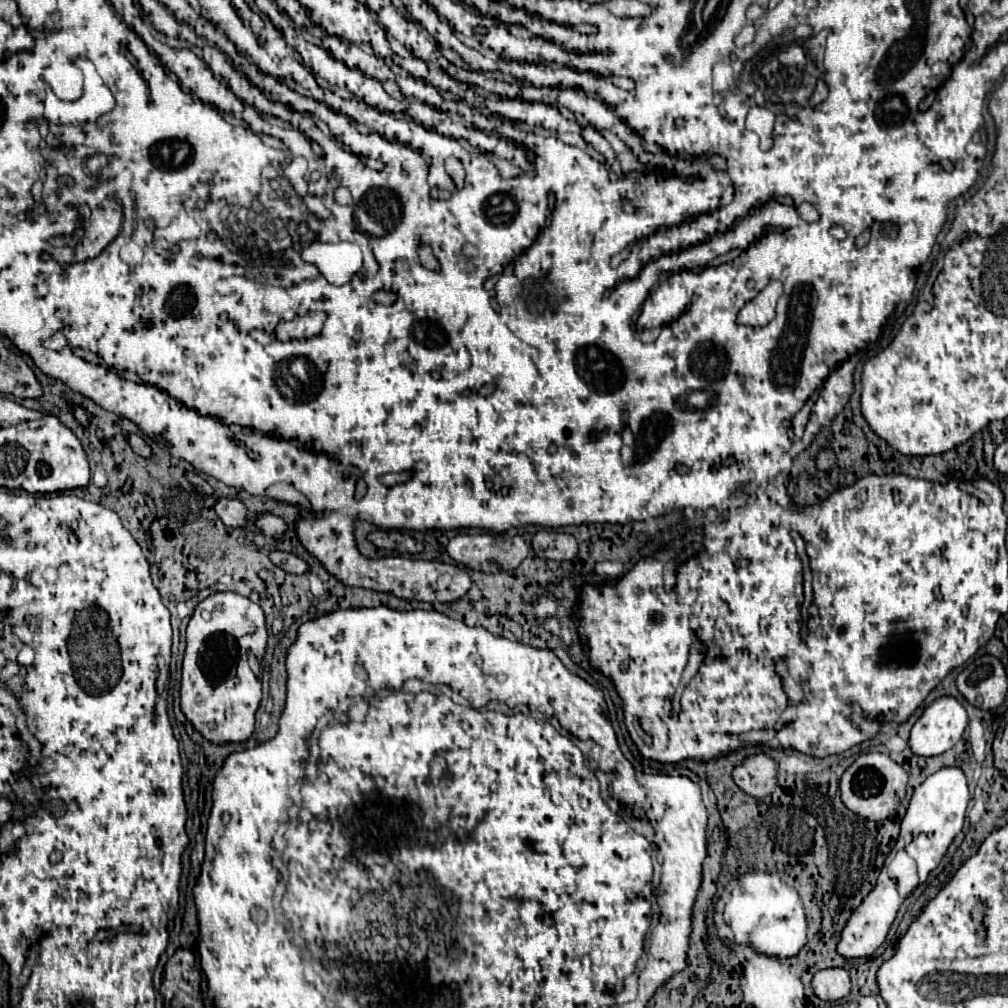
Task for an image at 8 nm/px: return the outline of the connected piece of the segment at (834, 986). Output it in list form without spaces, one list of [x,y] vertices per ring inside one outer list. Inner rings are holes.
[[[823,969],[813,977],[813,989],[823,1001],[843,999],[851,989],[849,973],[845,969]]]

